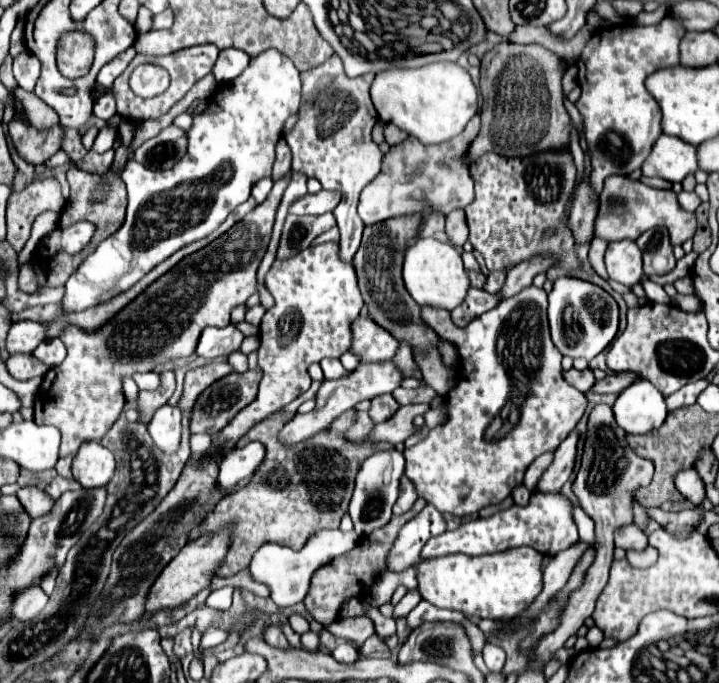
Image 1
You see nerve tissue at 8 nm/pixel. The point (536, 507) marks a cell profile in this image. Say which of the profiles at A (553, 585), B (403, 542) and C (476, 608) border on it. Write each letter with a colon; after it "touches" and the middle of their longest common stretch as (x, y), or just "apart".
A: touches (566, 548)
B: touches (428, 540)
C: touches (485, 554)

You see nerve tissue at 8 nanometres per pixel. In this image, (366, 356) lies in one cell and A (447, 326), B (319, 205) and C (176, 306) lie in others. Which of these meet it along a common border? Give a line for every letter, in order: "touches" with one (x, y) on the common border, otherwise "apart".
A: apart
B: apart
C: apart

